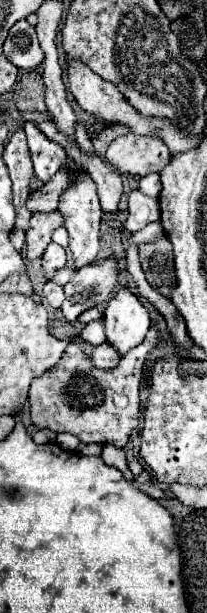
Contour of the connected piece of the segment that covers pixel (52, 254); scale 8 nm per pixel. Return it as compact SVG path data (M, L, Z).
M50 243L42 255L42 281L50 281L54 277L54 273L58 269L62 269L66 265L66 251L56 245L56 243Z

